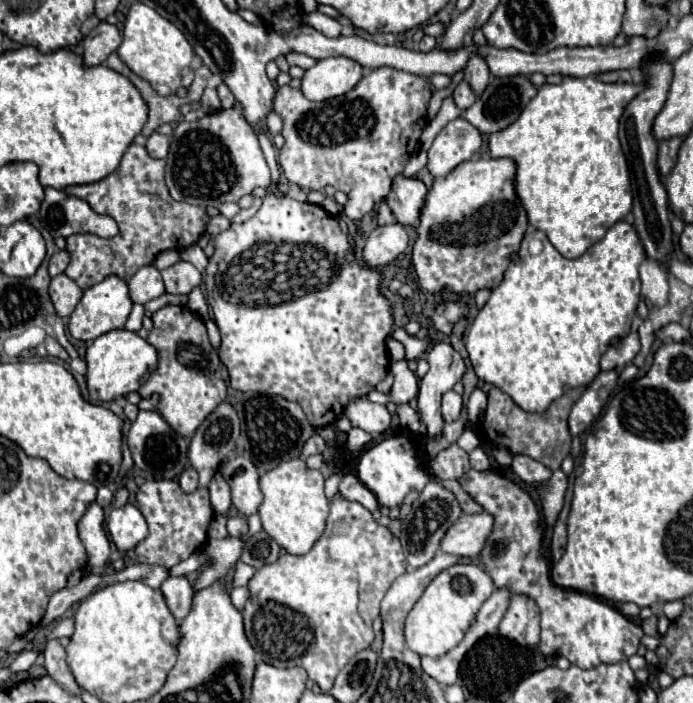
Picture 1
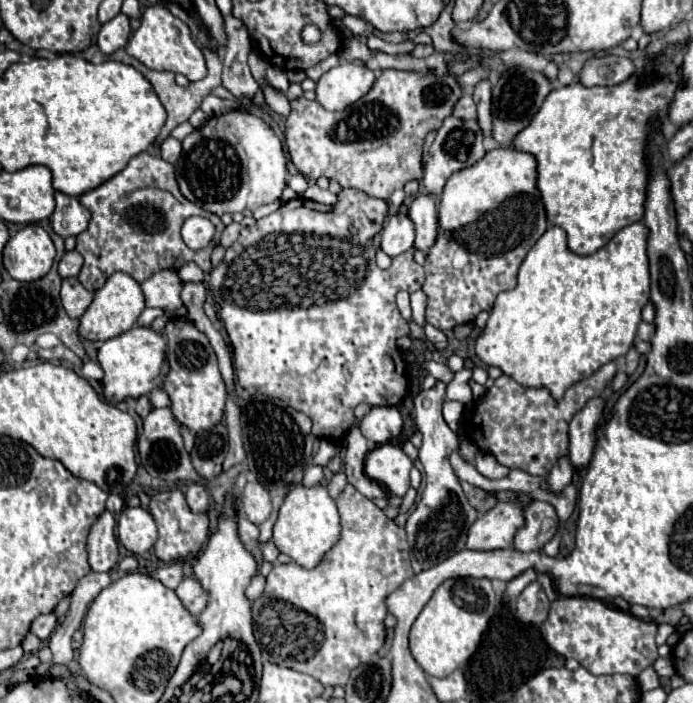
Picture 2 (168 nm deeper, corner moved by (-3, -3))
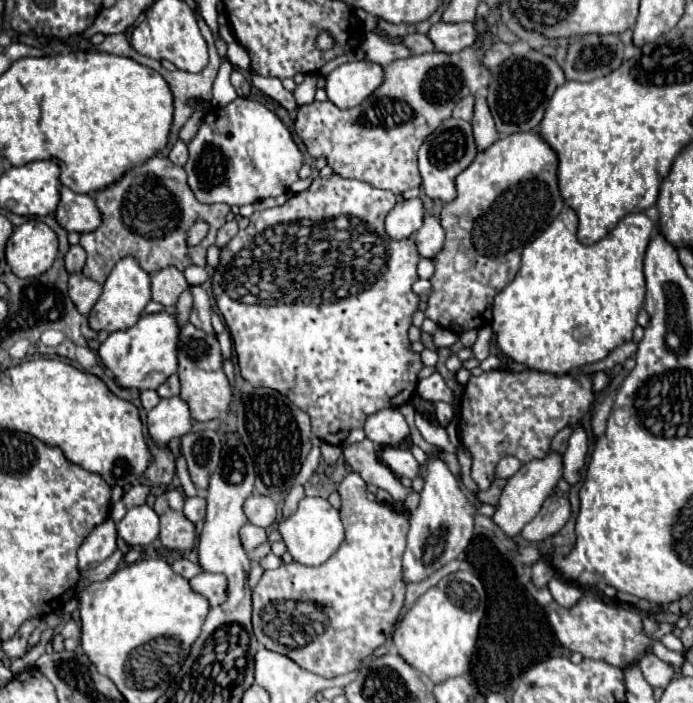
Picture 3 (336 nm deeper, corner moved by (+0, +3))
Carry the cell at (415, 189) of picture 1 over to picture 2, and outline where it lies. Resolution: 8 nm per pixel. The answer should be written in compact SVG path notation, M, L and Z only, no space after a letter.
M417 195L409 203L409 215L415 223L415 249L431 249L437 241L437 229L439 229L439 217L437 207L429 195Z

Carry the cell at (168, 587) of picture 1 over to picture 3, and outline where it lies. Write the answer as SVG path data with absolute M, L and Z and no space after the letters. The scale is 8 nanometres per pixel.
M200 573L190 579L192 591L204 595L210 603L210 607L220 605L226 599L226 579L222 575L214 573Z

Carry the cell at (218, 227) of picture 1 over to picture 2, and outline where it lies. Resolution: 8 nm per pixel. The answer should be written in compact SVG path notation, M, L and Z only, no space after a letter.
M239 223L227 225L225 231L223 231L223 235L221 235L221 245L223 245L225 249L227 249L229 245L233 245L233 243L237 241L237 237L239 237L239 231L241 231L241 225L239 225Z

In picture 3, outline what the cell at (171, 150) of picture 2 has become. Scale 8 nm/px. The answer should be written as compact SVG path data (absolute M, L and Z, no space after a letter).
M176 141L176 145L170 149L170 153L168 153L168 159L170 161L174 161L176 165L184 165L186 163L186 159L188 159L188 149L186 149L186 143L184 141Z

